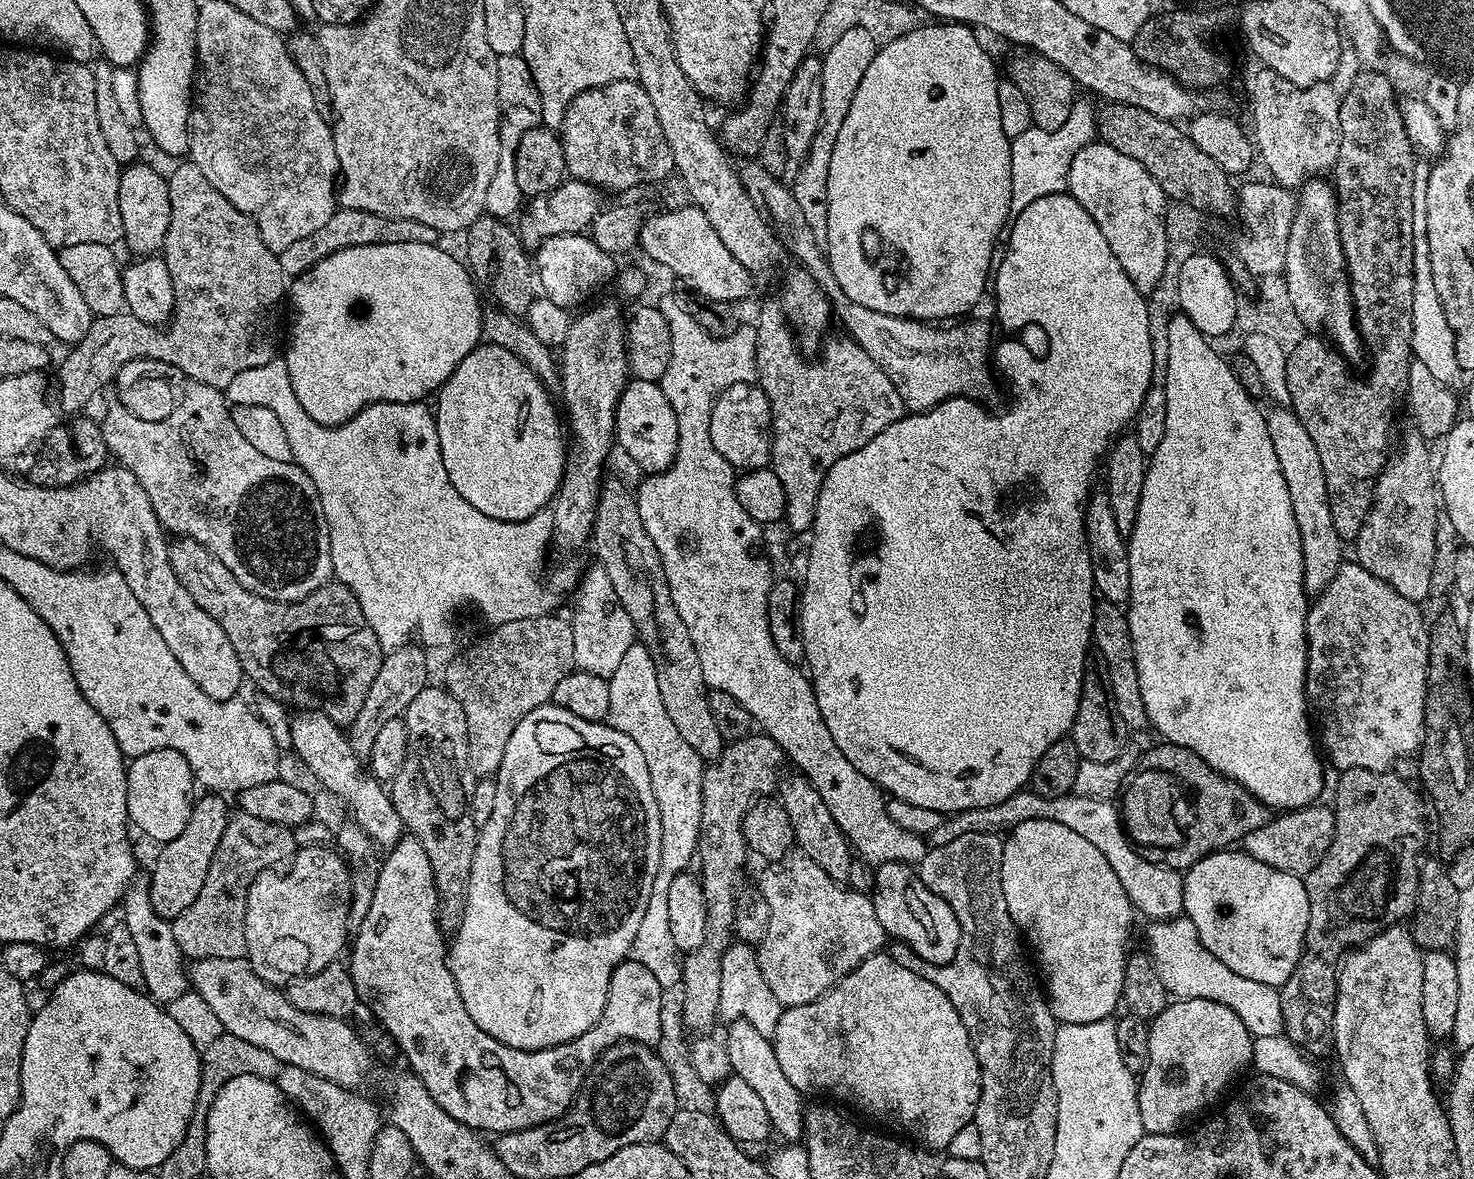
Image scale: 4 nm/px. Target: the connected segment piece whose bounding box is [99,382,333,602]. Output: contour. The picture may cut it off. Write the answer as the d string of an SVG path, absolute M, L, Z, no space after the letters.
M195 382L189 383L184 389L184 397L180 399L178 406L170 414L170 418L162 418L158 422L146 422L142 418L130 414L130 410L126 410L126 406L122 406L119 402L112 402L112 405L104 412L104 420L99 421L99 426L106 438L106 446L111 459L119 467L130 470L134 474L134 478L138 478L138 482L142 482L142 490L146 490L146 494L154 506L154 514L160 519L160 525L173 537L189 536L210 554L214 554L214 558L218 558L218 562L223 562L226 570L230 570L230 574L234 574L234 578L238 578L238 582L242 582L242 586L246 590L267 600L291 602L306 598L311 592L318 590L323 584L327 584L333 579L330 534L326 526L326 514L322 514L322 502L318 498L318 490L314 486L314 482L296 463L278 462L278 458L266 458L266 454L262 454L262 450L254 450L254 446L250 446L250 442L246 442L244 432L234 422L228 397L221 389Z

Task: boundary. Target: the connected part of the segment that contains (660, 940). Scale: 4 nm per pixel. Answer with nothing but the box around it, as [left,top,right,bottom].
[607,643,706,990]

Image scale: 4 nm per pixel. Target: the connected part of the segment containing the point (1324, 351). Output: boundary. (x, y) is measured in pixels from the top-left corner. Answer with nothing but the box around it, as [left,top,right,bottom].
[1286,70,1418,541]

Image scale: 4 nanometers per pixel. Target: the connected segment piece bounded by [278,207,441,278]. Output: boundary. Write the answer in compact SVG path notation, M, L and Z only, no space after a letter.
M337 207L332 217L318 230L314 230L314 234L298 238L298 242L290 242L290 246L286 246L286 250L282 250L278 255L285 277L295 278L310 270L310 266L322 262L322 258L330 258L330 254L346 250L350 246L370 246L390 242L434 244L440 235L438 230L434 230L434 226L426 226L423 222L410 222L410 218L382 218L382 214L370 214L366 210Z

